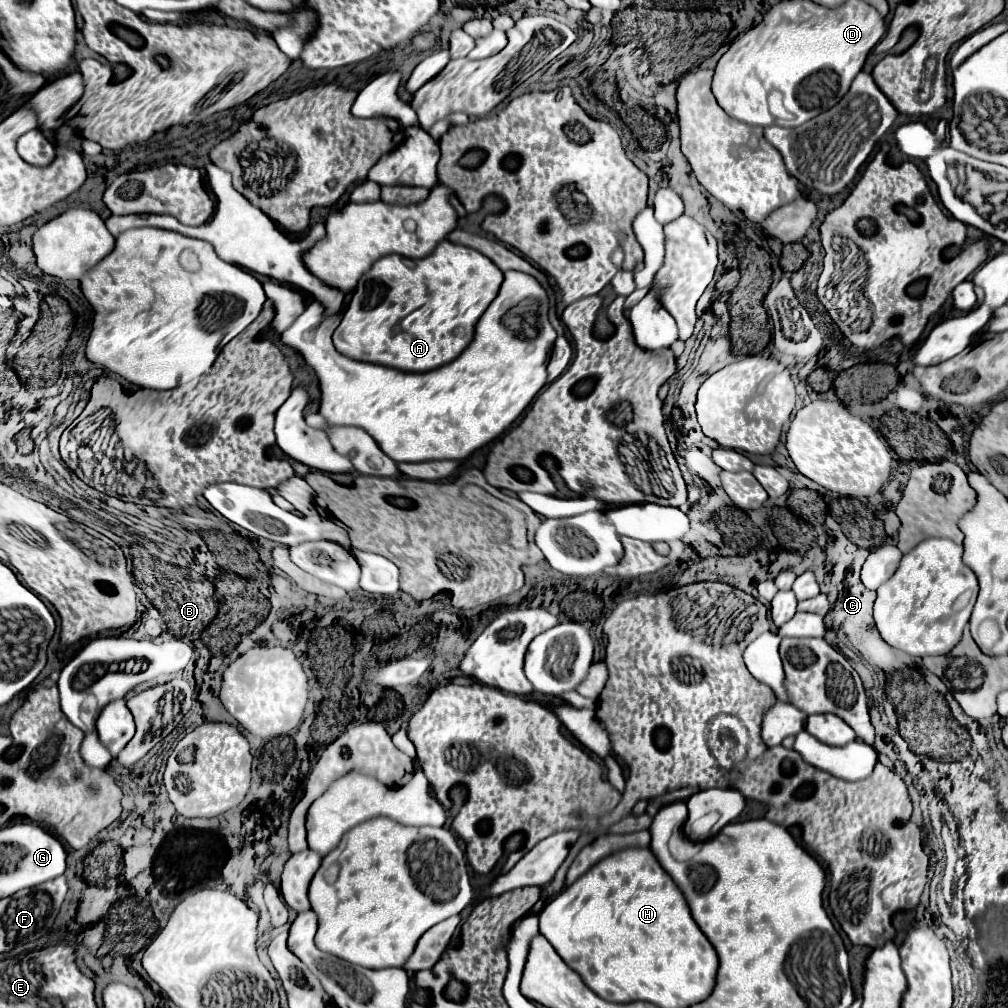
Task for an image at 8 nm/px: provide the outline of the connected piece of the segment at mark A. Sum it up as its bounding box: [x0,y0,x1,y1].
[333,241,503,371]

